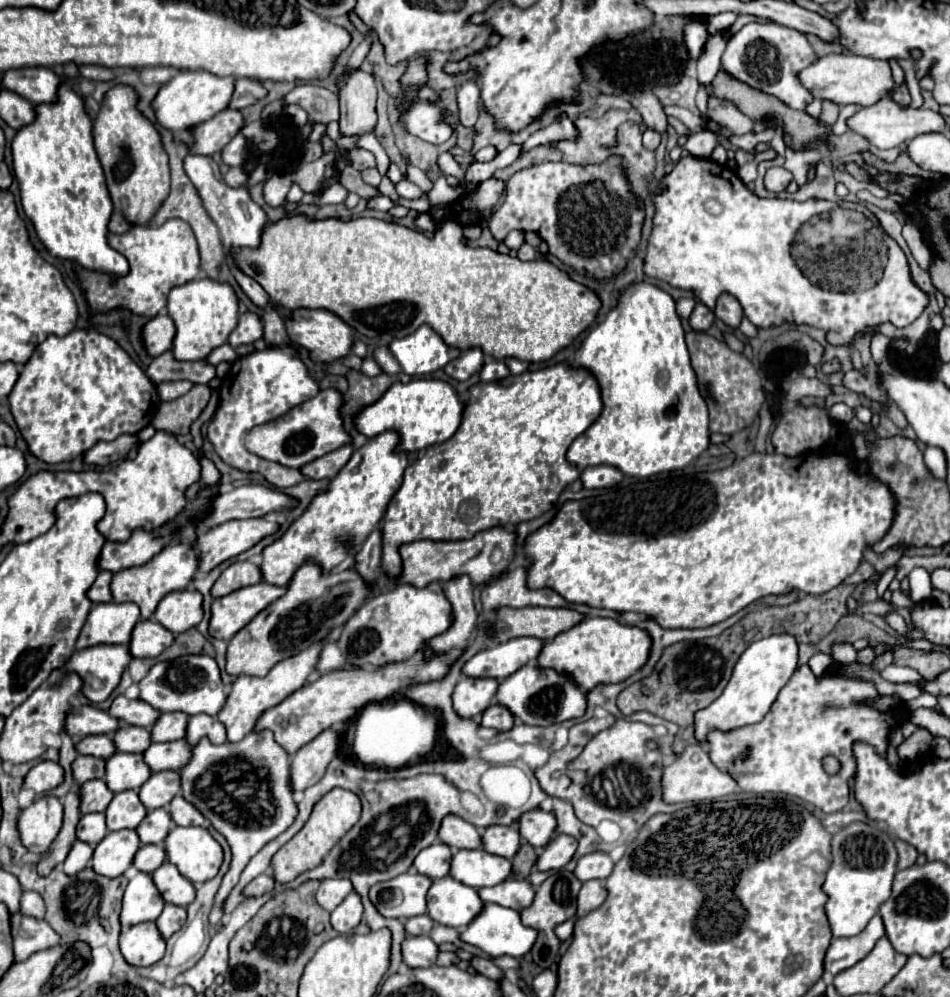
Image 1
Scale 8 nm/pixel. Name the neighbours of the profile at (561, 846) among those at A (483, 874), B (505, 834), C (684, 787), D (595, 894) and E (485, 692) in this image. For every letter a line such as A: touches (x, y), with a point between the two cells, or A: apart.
A: apart
B: apart
C: apart
D: apart
E: apart

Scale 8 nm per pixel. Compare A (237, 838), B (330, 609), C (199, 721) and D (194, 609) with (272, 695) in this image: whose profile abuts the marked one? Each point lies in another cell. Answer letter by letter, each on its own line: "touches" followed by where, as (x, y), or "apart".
A: touches (241, 738)
B: touches (280, 660)
C: touches (224, 726)
D: apart

